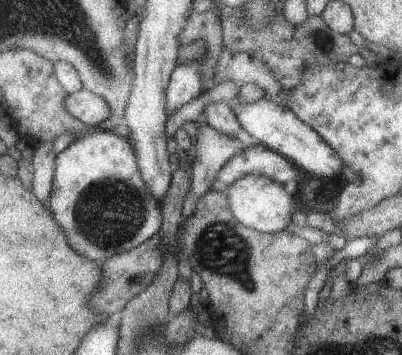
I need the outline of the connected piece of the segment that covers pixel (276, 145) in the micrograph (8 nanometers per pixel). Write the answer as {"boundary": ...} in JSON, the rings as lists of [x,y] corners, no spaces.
{"boundary":[[[235,97],[230,103],[239,123],[249,135],[259,139],[260,147],[267,147],[290,159],[306,171],[309,178],[315,175],[321,179],[343,173],[341,169],[344,161],[337,155],[335,149],[330,147],[315,129],[301,121],[301,118],[297,117],[289,107],[281,107],[265,98],[255,103],[245,103],[245,101],[239,101],[239,97]]]}

